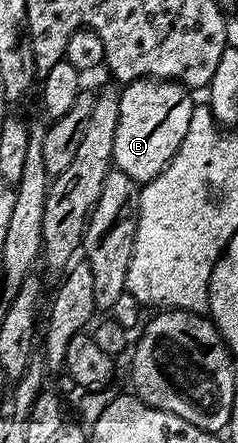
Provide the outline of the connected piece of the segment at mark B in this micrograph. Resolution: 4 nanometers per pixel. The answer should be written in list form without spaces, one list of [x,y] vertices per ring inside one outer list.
[[[138,80],[128,83],[127,90],[130,98],[126,97],[119,108],[112,165],[122,170],[133,182],[144,184],[150,182],[173,159],[175,152],[183,144],[183,136],[187,136],[189,131],[195,102],[194,99],[189,99],[190,91],[176,80]]]

